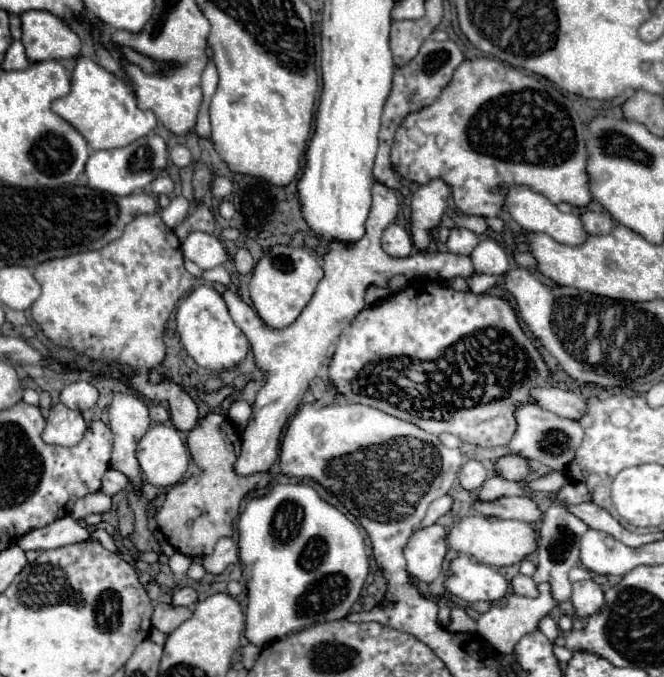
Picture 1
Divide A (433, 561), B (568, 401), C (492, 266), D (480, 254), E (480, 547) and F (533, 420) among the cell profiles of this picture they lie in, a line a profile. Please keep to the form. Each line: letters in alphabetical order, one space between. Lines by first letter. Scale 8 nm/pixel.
A
B
C D
E
F

